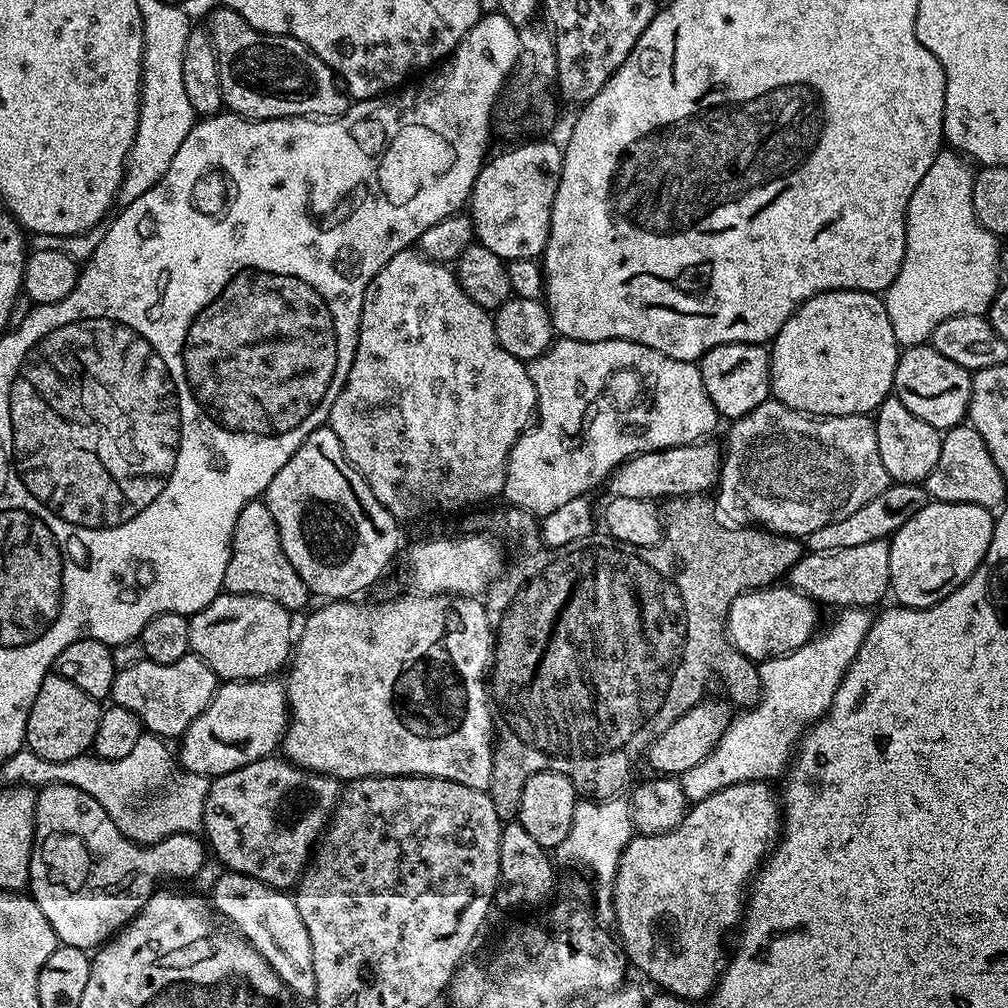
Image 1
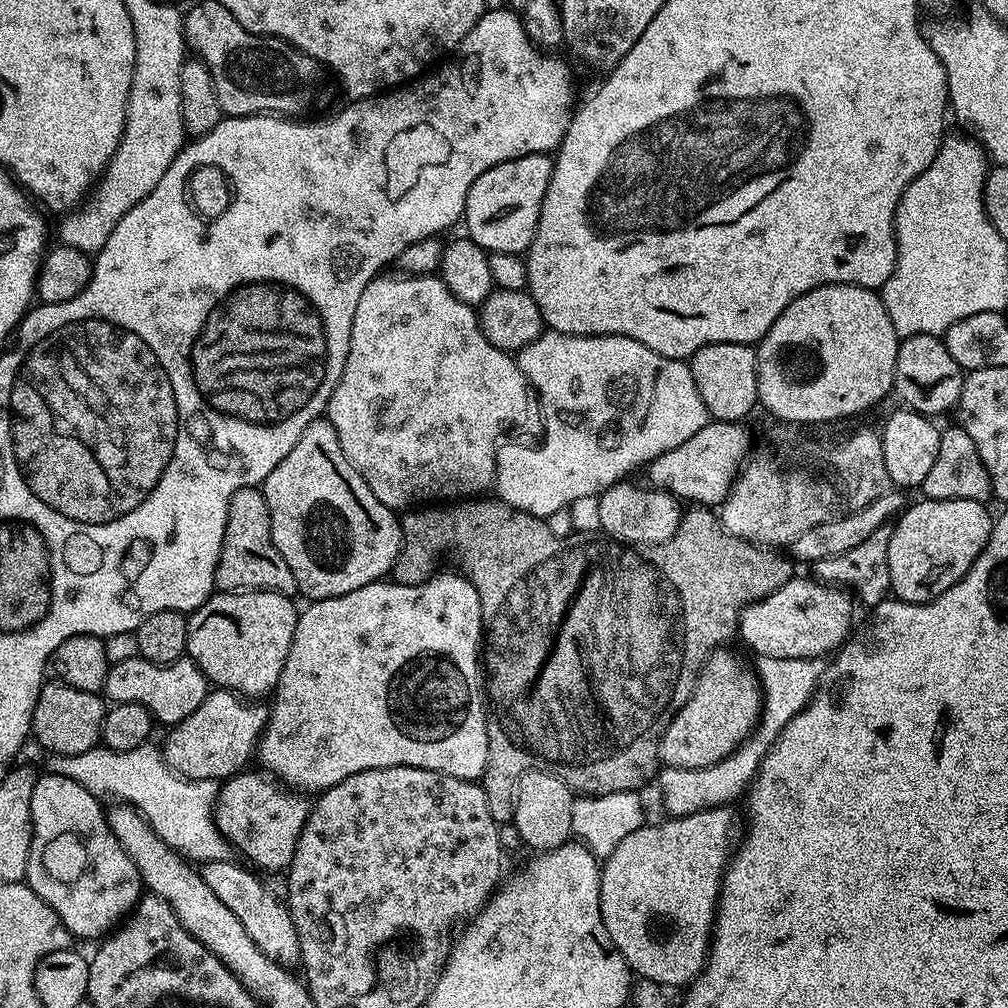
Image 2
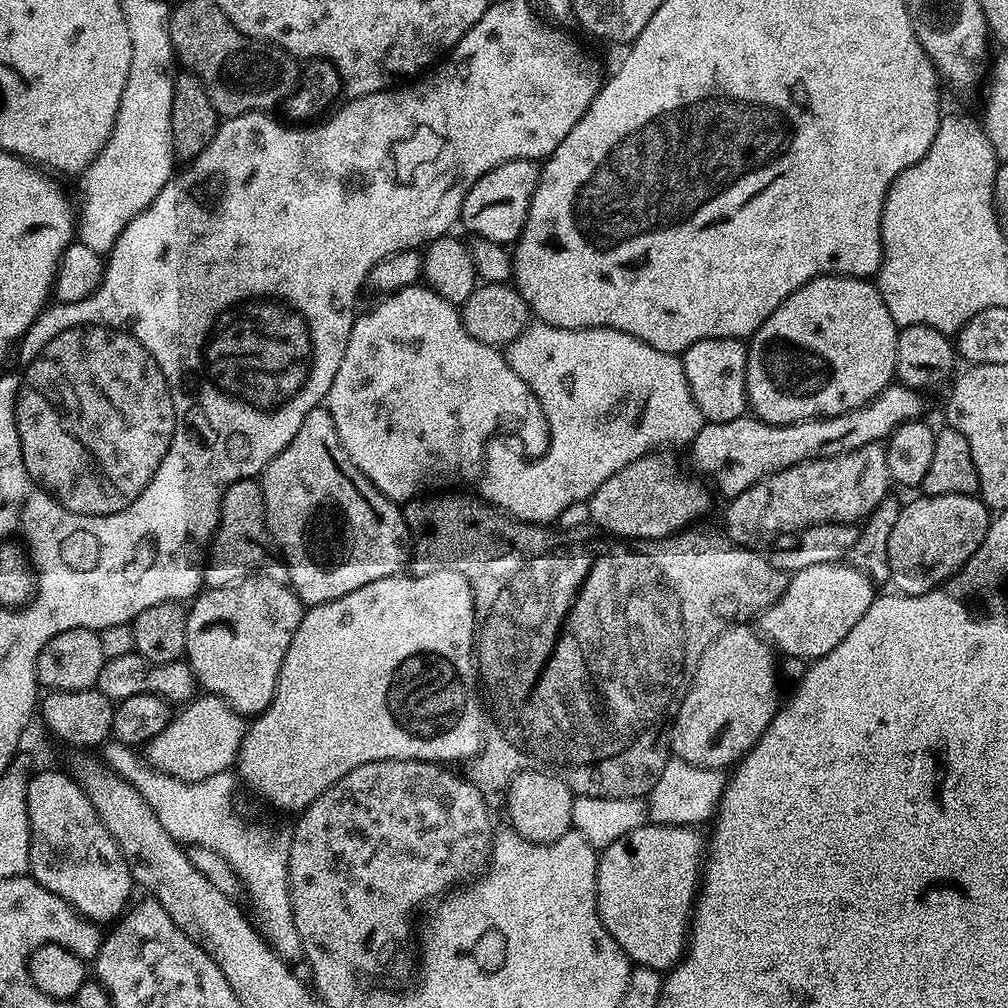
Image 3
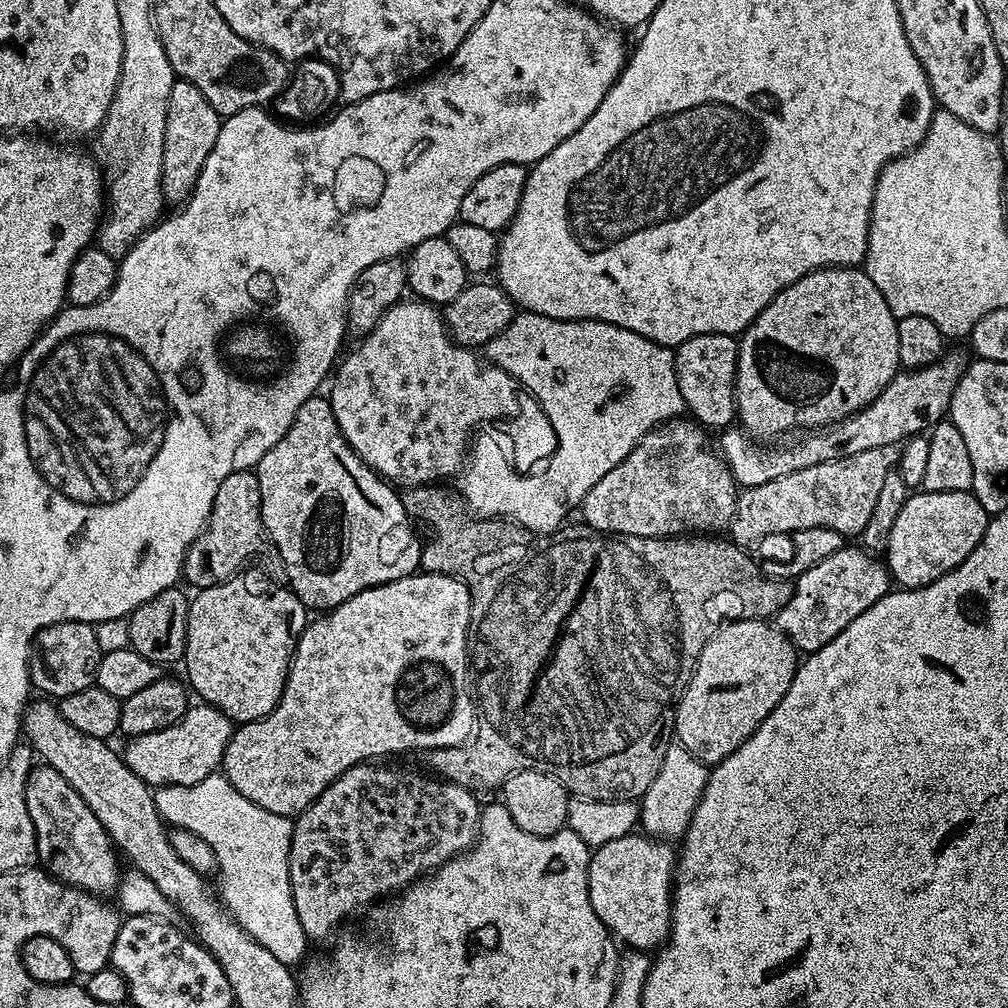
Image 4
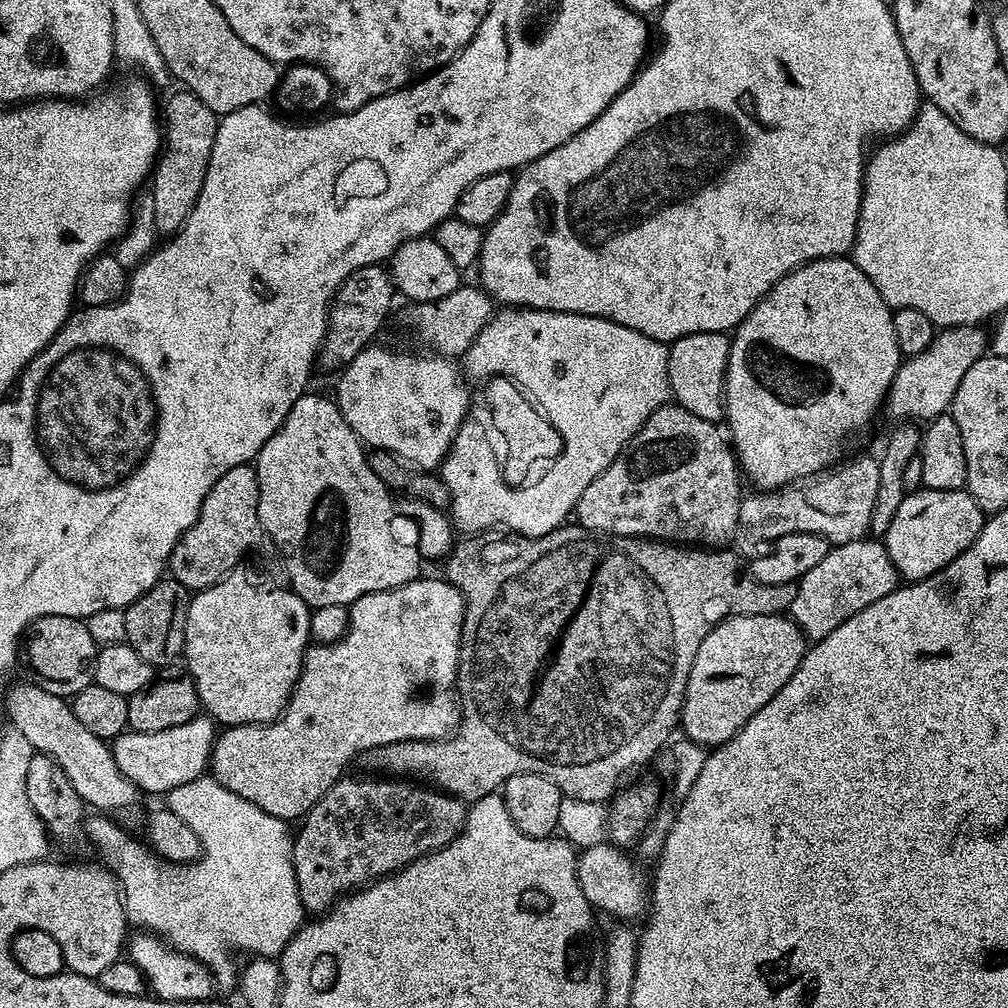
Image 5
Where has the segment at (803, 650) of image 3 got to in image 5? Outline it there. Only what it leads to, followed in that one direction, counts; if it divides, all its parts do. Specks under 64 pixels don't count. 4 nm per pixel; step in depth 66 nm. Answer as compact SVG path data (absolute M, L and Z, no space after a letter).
M865 538L829 547L826 558L796 584L796 597L790 615L809 641L820 640L830 630L838 630L842 622L854 618L858 610L866 610L878 598L886 598L901 587L902 577L890 558L883 539Z

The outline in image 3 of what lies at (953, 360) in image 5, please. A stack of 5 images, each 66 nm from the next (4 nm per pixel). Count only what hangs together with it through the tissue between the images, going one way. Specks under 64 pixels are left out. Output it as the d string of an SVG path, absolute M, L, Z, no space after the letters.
M893 382L870 402L837 416L799 420L797 424L767 424L755 415L745 414L721 424L708 422L698 430L691 442L692 468L701 472L696 474L703 477L717 493L720 491L725 498L740 496L759 480L795 464L834 458L850 454L854 450L862 450L862 446L887 441L895 428L912 420L919 420L925 415L924 400L920 396L923 395L917 389Z

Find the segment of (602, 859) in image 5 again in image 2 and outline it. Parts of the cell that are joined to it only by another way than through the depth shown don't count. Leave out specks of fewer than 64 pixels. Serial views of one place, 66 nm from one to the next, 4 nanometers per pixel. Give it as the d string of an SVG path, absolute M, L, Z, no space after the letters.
M721 806L719 808L707 808L689 816L664 818L661 824L645 822L638 830L626 834L626 838L622 838L622 842L618 842L618 846L614 846L614 854L610 854L603 861L600 870L600 913L602 914L602 922L614 942L614 946L618 946L622 958L639 979L658 982L668 990L680 987L680 989L683 989L691 984L699 976L700 971L704 969L704 963L708 960L712 926L716 922L716 905L720 903L720 883L724 881L724 870L727 868L734 851L732 835L736 832L736 820L732 817L732 810L731 807Z

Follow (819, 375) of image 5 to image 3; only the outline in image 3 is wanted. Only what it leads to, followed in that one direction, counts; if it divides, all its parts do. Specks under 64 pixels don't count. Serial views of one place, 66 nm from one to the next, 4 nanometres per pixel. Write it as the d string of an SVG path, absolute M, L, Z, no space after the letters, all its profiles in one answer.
M819 276L806 282L782 306L762 322L762 326L747 341L748 357L746 358L746 390L748 391L748 407L759 419L767 424L797 424L799 420L814 420L821 416L837 416L843 412L854 410L866 402L870 402L883 388L893 383L896 374L896 333L898 329L894 318L890 318L890 310L886 310L886 302L882 302L882 294L871 279L858 276Z

